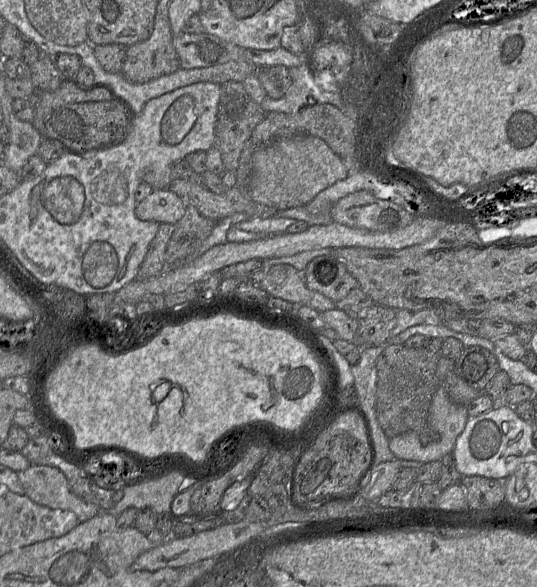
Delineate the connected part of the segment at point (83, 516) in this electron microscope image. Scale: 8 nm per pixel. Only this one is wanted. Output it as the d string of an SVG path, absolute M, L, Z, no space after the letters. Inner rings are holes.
M31 464L17 474L25 495L36 504L51 509L70 510L76 514L79 522L87 521L100 512L100 507L96 503L86 502L71 491L65 475L56 467Z

